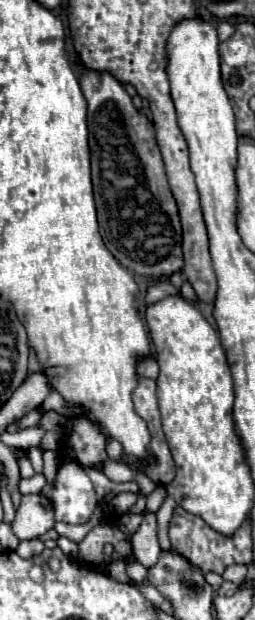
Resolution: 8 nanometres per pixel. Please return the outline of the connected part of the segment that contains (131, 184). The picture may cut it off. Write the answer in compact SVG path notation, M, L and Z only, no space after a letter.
M84 70L80 78L84 98L88 102L88 132L90 132L90 162L92 162L92 184L94 184L94 202L98 212L98 228L104 240L104 246L112 256L142 276L170 276L182 270L182 228L178 218L178 208L174 196L166 182L162 154L154 138L152 122L142 116L124 86L114 80L110 74Z

